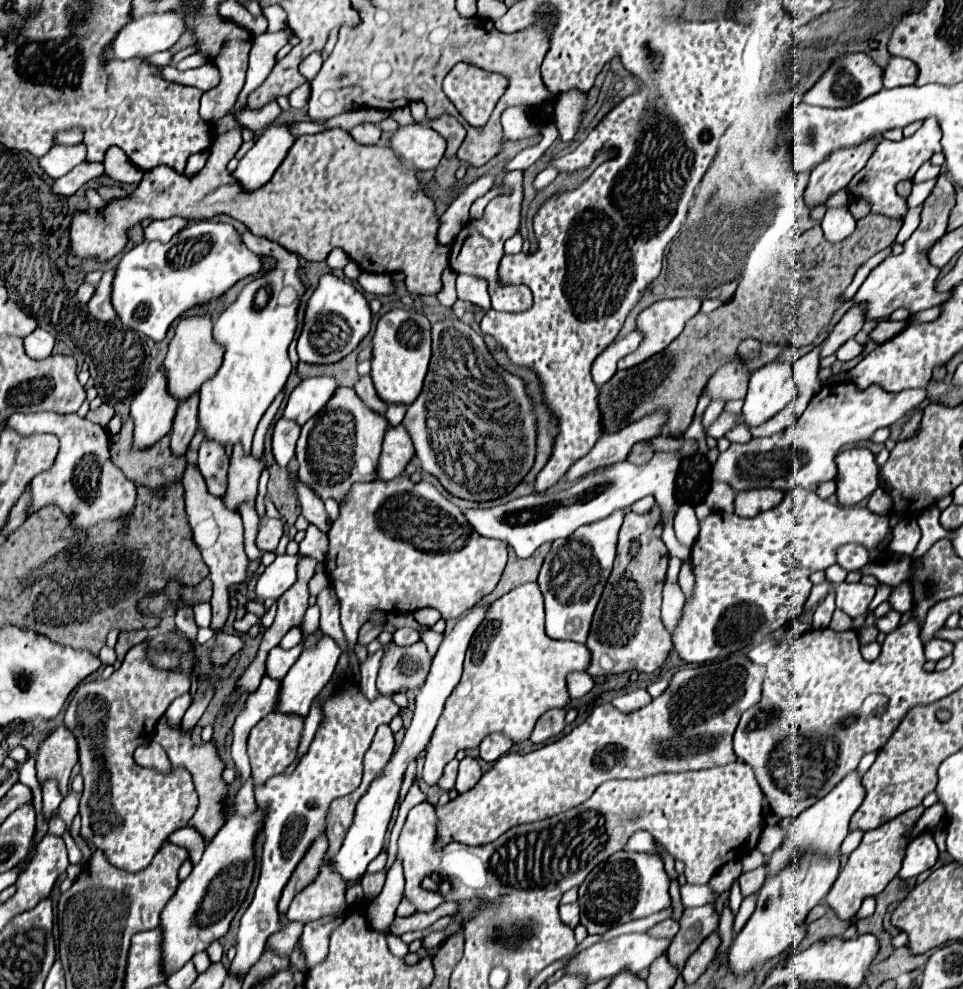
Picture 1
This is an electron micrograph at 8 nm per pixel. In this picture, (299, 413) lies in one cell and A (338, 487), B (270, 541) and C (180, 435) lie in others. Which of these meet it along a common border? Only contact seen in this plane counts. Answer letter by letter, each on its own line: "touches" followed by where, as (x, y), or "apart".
A: touches (321, 408)
B: apart
C: apart

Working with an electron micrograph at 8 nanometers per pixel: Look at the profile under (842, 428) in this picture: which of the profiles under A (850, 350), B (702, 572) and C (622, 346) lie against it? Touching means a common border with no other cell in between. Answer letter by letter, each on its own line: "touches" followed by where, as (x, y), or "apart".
A: apart
B: touches (800, 487)
C: apart

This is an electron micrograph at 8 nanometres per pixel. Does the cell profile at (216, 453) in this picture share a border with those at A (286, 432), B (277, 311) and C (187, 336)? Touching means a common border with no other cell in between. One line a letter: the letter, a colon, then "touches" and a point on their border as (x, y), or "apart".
A: apart
B: touches (215, 441)
C: apart

